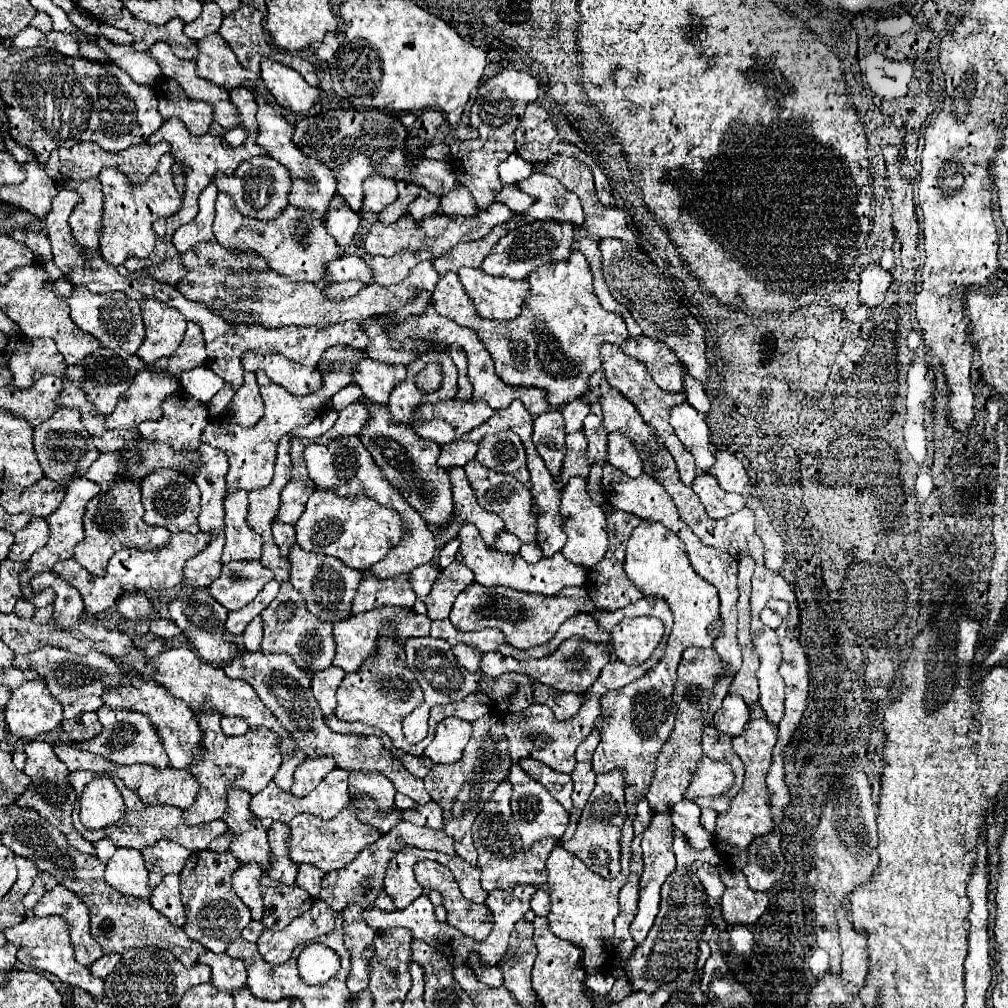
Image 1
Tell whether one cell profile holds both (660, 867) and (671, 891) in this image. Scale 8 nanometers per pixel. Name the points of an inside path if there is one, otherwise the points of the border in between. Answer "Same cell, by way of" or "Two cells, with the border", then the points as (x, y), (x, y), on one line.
Two cells, with the border (637, 945), (644, 942), (648, 932), (652, 929), (659, 912), (661, 887), (676, 867), (673, 851), (675, 829)

